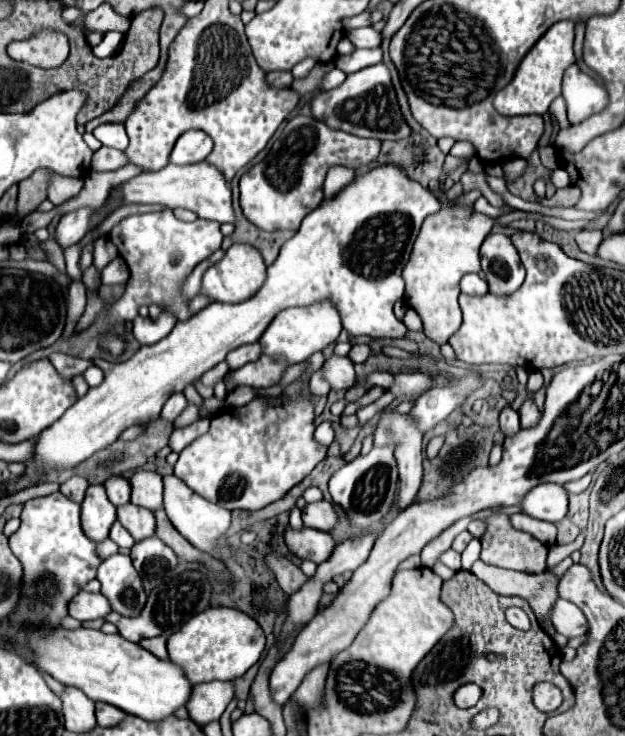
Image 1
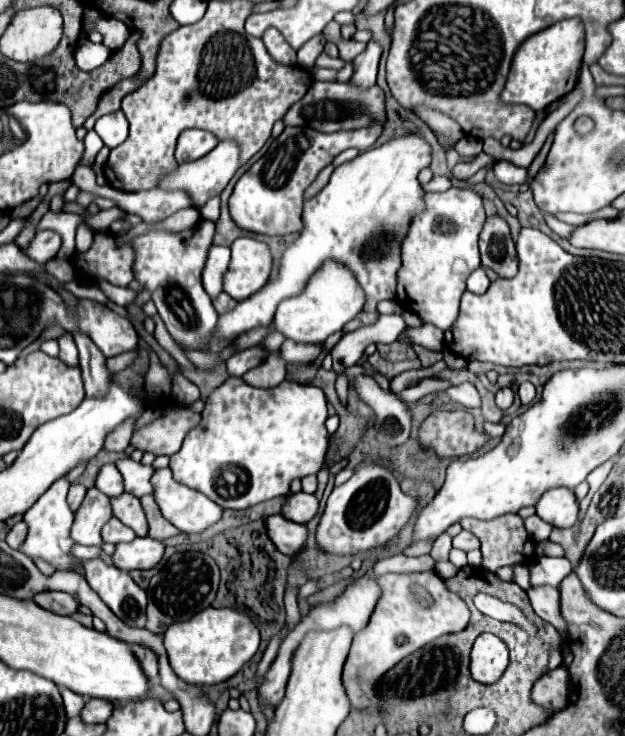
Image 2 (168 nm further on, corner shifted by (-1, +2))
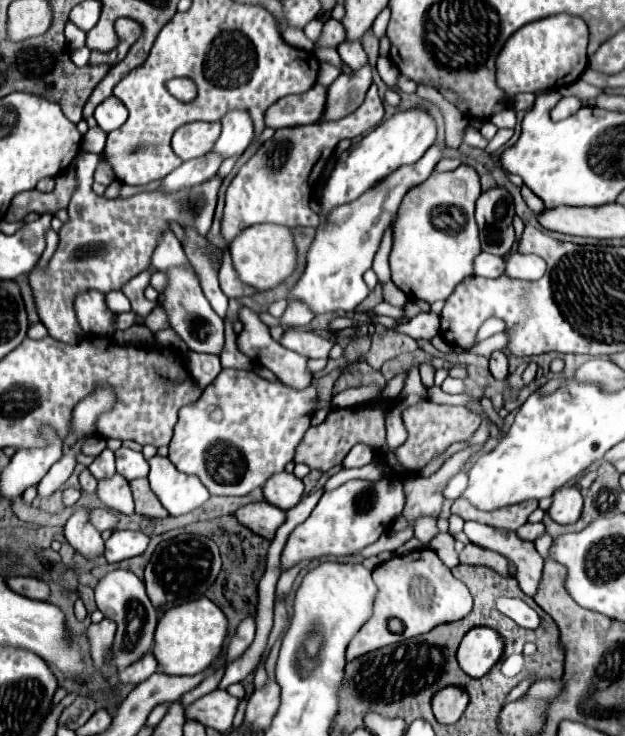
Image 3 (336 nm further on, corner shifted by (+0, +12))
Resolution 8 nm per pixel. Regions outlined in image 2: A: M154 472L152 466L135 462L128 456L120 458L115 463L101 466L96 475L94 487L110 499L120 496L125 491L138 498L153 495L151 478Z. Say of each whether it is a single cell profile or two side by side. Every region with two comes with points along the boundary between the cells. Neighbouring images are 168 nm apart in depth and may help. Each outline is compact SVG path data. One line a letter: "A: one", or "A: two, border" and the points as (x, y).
A: two, border (115, 463), (114, 465), (122, 479), (124, 491)

